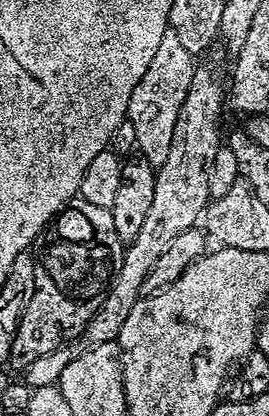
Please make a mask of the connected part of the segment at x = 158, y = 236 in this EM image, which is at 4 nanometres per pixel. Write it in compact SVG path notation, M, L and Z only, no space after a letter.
M199 64L192 75L192 83L188 87L188 95L184 95L184 103L180 107L180 115L176 115L176 131L172 131L172 151L168 151L168 159L164 159L162 165L156 169L156 192L152 194L152 208L149 209L144 224L140 226L140 232L136 234L136 239L132 239L123 248L122 261L118 265L118 271L110 281L108 291L104 295L104 303L96 307L96 315L88 319L86 330L74 341L69 341L66 345L61 345L56 351L48 355L40 355L40 359L35 359L33 363L28 363L24 370L24 381L30 389L39 389L49 385L57 385L60 379L60 371L72 363L72 359L79 357L86 349L96 347L100 343L112 343L118 340L120 327L124 327L128 320L128 314L132 312L132 307L138 302L138 298L144 293L144 279L148 279L148 271L156 267L156 259L168 251L168 243L176 239L176 235L181 235L183 231L195 228L199 224L200 218L205 214L206 206L210 204L212 198L208 187L208 175L212 171L212 159L216 159L216 151L223 148L224 133L222 137L222 97L224 101L224 81L218 78L218 73L208 66Z

